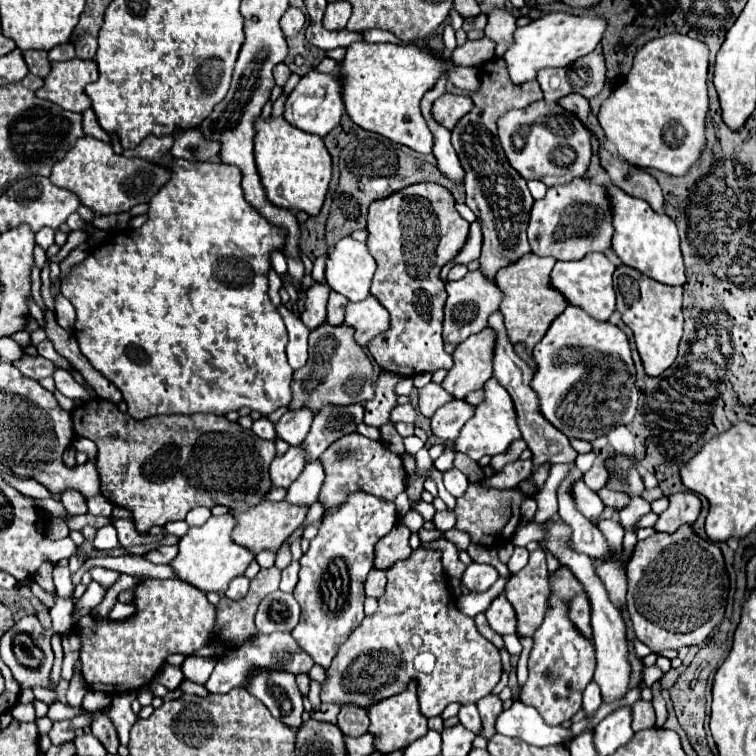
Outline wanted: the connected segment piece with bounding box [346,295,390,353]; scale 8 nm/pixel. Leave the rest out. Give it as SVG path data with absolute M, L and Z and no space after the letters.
M368 295L358 303L346 305L346 323L354 329L356 343L368 353L368 341L376 335L382 335L390 327L390 313L376 297Z

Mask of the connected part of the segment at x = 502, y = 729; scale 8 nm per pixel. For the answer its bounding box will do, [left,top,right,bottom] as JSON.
[496,701,572,747]

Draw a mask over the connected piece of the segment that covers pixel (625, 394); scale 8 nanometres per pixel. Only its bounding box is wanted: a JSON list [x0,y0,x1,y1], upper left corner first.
[532,305,638,441]

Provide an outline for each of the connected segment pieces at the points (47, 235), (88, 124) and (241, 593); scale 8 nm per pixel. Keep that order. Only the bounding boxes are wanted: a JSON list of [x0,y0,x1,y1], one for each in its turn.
[[36,227,54,251],[82,109,112,145],[226,575,250,601]]

